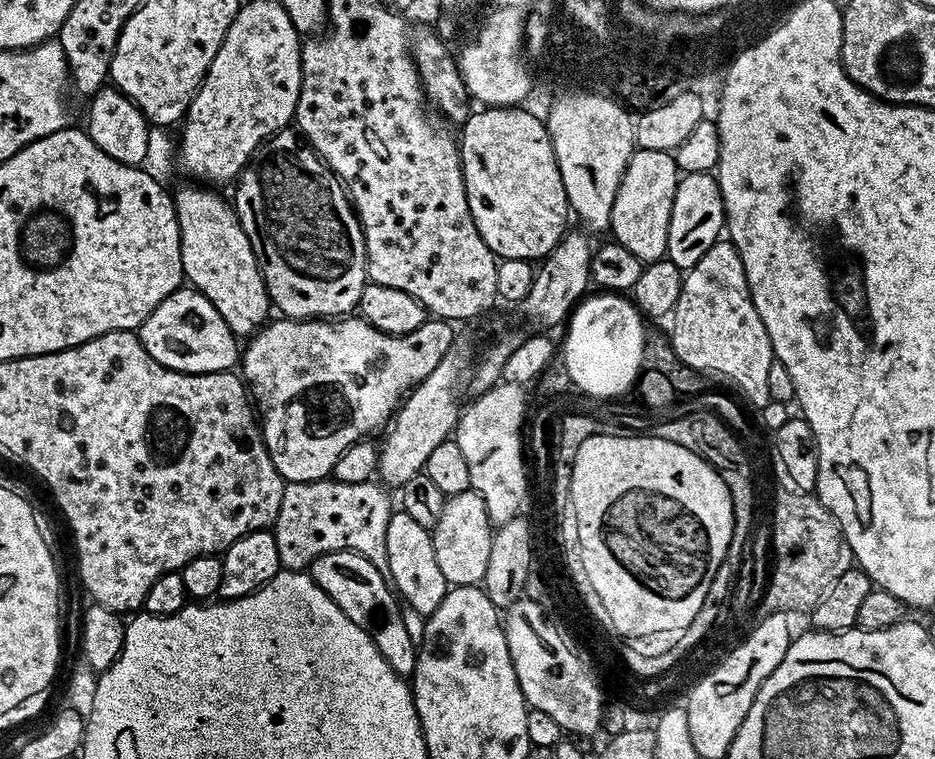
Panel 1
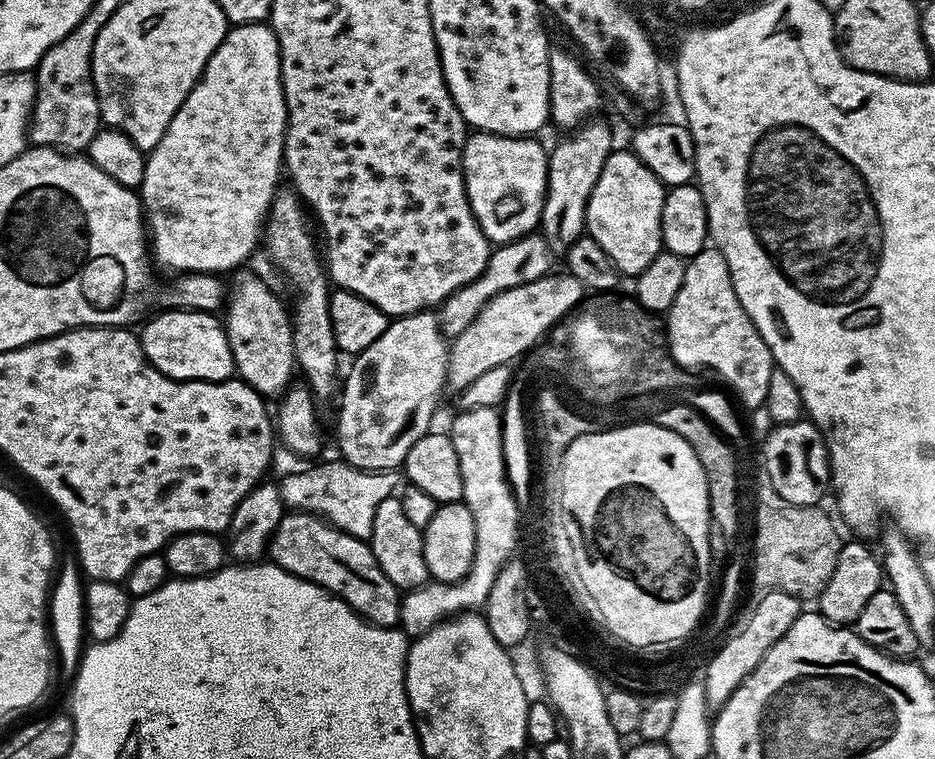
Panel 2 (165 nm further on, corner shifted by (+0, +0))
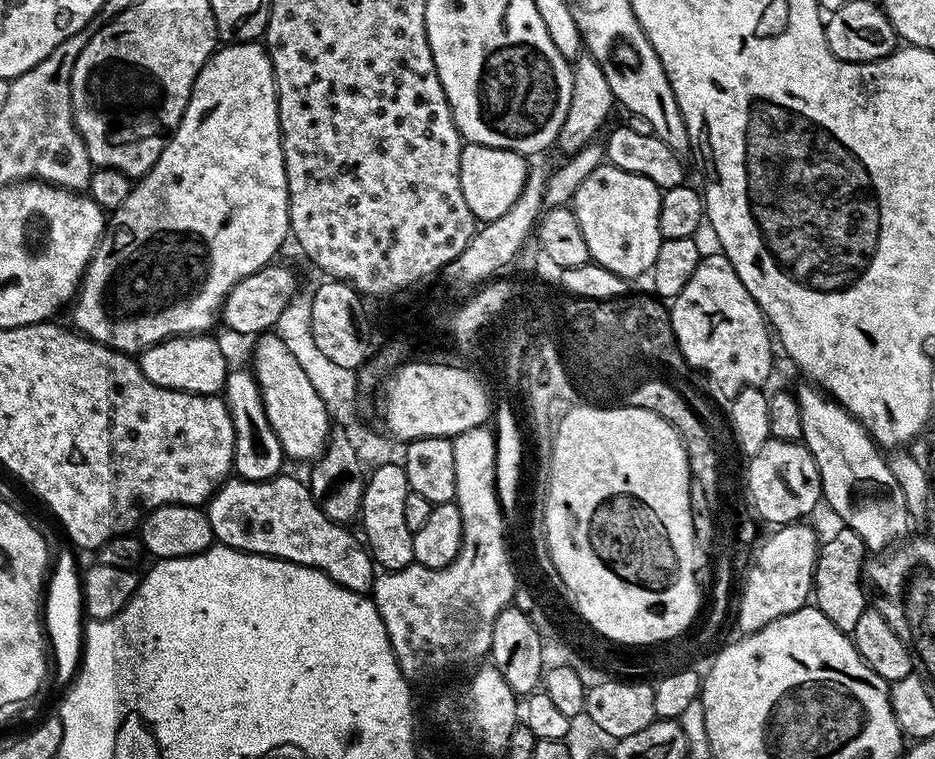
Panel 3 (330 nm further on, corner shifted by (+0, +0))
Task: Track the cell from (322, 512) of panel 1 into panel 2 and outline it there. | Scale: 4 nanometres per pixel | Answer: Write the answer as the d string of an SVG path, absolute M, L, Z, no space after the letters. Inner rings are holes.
M334 458L332 462L324 462L320 466L300 470L286 475L279 481L280 493L287 509L293 511L312 512L324 517L328 523L341 529L344 533L369 541L373 534L374 515L378 510L380 501L392 496L399 489L399 482L402 482L401 473L397 469L388 472L368 472L360 468L352 467L339 458Z

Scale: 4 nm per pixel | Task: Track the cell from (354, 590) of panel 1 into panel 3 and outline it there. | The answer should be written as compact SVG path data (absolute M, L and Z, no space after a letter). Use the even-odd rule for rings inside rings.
M277 474L262 482L229 478L208 500L206 511L210 530L223 547L316 568L346 590L367 593L374 583L374 561L361 537L326 518L301 477Z

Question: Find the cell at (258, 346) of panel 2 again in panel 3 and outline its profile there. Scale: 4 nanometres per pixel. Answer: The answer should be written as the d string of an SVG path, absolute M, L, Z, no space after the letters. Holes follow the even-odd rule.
M264 334L255 344L252 368L260 387L260 400L264 404L263 414L272 427L271 435L276 436L281 450L290 459L315 461L317 456L324 454L324 447L328 445L330 419L327 406L323 404L318 390L306 378L305 371L280 337L275 334Z

